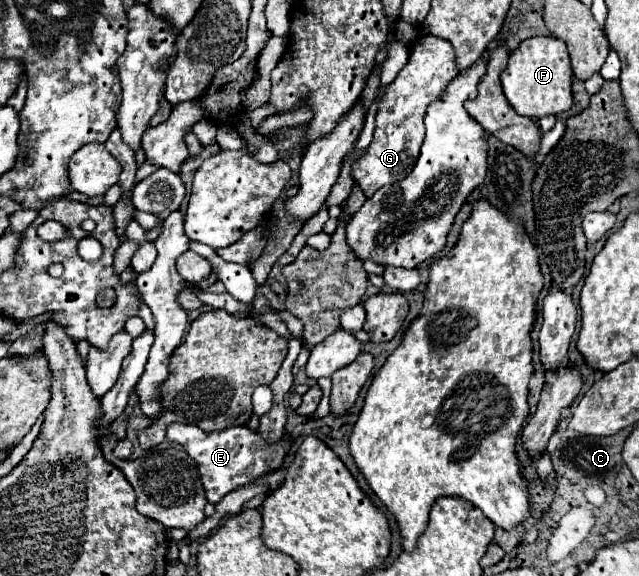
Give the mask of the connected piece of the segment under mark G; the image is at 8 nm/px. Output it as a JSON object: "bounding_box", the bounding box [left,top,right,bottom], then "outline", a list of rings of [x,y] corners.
{"bounding_box":[353,35,459,197],"outline":[[[423,35],[411,47],[407,65],[399,71],[395,81],[389,87],[385,87],[385,95],[379,101],[373,141],[367,147],[367,153],[353,165],[353,179],[361,185],[365,197],[373,197],[373,193],[383,185],[401,181],[411,173],[425,137],[425,109],[433,101],[433,97],[441,97],[445,85],[449,85],[449,81],[457,73],[459,67],[455,63],[455,49],[449,41],[433,35]]]}

